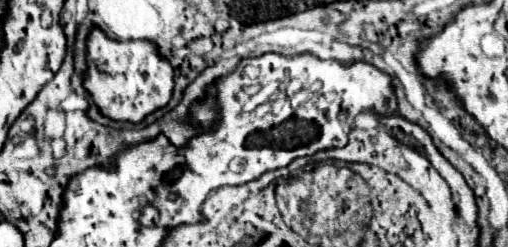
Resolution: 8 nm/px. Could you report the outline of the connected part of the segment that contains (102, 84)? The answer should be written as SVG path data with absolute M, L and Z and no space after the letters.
M93 26L87 36L87 70L83 88L103 116L115 122L141 124L151 112L165 108L173 94L173 66L159 54L149 40L111 40L101 28Z

